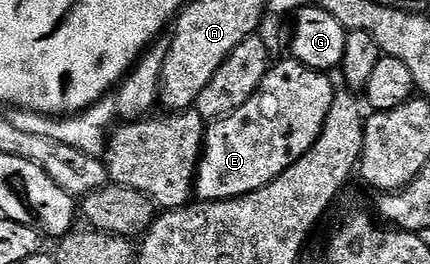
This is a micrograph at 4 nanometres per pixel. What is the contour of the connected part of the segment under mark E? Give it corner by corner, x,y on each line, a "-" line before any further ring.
287,60
288,62
280,62
271,67
267,76
262,80
262,84
258,88
258,92
254,92
254,96
250,96
250,100
246,100
246,104
242,104
242,108
238,108
238,112
234,112
225,118
218,118
211,123
204,131
203,150
200,151
199,162
196,166
195,189
194,194
201,203
205,202
224,202
228,198
241,198
250,192
254,192
258,188
262,188
266,184
270,184
270,180
274,180
278,176
282,176
282,172
286,172
286,168
290,168
290,164
294,164
302,156
306,156
306,152
314,144
314,140
318,140
318,136
322,132
322,124
326,124
326,112
330,112
330,104
334,100
334,96
338,93
337,87
332,87
332,82
327,73
319,70
311,70
306,68
300,62
295,60

